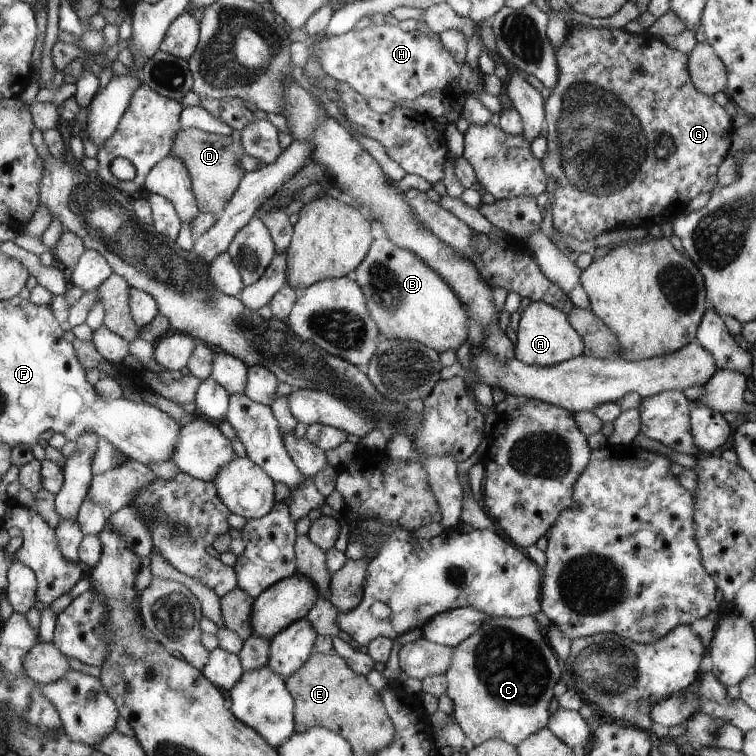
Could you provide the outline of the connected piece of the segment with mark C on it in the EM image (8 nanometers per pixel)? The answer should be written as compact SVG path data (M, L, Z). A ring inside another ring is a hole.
M532 615L518 619L487 617L469 638L452 647L449 669L444 674L449 683L446 694L454 703L453 718L474 747L490 739L498 739L517 748L526 738L549 725L551 716L548 709L551 700L555 698L553 687L560 680L562 670L540 626Z

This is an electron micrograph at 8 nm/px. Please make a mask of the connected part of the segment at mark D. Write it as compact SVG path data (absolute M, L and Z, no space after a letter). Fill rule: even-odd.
M182 127L173 137L172 157L179 159L186 171L192 176L192 190L198 198L202 212L218 215L234 196L239 188L245 172L240 168L238 160L245 153L241 146L240 132L233 132L230 135L216 135L206 133L195 127Z

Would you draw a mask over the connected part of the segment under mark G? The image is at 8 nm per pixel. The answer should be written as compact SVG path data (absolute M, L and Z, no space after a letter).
M577 24L568 26L566 38L560 50L555 50L558 62L559 80L552 90L551 96L545 101L545 118L548 134L548 153L542 162L545 174L558 179L558 186L554 192L552 203L553 227L555 230L579 241L591 241L606 231L619 229L649 229L655 225L663 225L676 220L678 214L686 212L687 205L700 194L712 193L718 188L718 168L728 156L732 146L734 126L725 108L719 106L712 96L698 91L689 75L689 56L669 48L664 40L656 39L647 34L638 35L626 29L593 28Z

